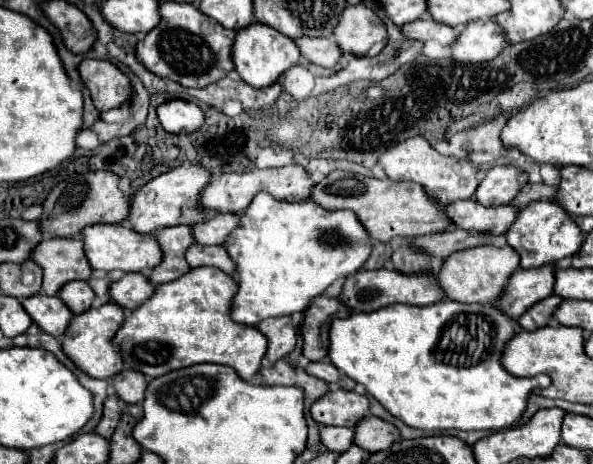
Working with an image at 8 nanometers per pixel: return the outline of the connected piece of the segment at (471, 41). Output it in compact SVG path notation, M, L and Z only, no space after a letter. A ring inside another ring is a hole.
M474 20L460 28L458 40L452 44L452 58L456 62L488 62L496 58L506 46L504 30L496 26L496 20Z

